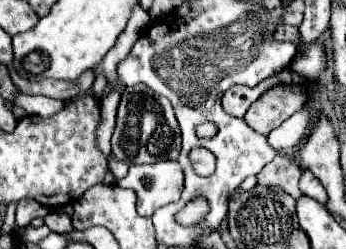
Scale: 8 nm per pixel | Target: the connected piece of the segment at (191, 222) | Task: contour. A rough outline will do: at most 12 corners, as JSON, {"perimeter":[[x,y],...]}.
{"perimeter":[[196,196],[176,214],[176,222],[196,226],[208,216],[208,200]]}

